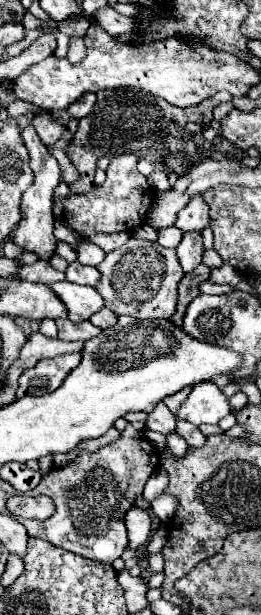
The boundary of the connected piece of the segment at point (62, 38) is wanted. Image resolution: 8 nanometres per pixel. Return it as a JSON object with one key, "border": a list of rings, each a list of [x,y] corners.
{"border":[[[57,27],[53,28],[51,32],[57,39],[57,48],[53,55],[57,56],[57,58],[64,58],[68,52],[70,38],[63,34]]]}

